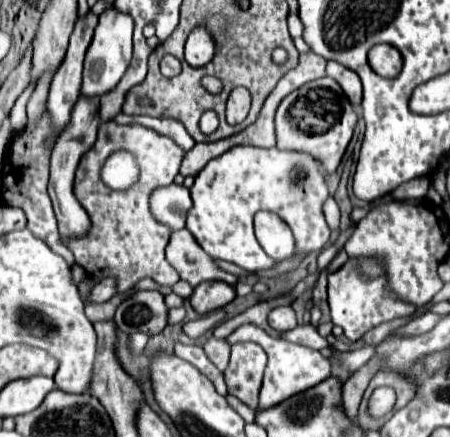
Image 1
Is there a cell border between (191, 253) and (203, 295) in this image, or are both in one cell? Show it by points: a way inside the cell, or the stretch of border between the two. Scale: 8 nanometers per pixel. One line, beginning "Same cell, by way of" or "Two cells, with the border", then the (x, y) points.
Two cells, with the border (193, 287), (198, 286), (202, 282), (222, 281), (233, 286), (237, 295)

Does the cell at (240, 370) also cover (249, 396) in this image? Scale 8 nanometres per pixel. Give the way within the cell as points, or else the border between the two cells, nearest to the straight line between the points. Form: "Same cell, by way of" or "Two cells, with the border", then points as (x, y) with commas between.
Same cell, by way of (243, 383)

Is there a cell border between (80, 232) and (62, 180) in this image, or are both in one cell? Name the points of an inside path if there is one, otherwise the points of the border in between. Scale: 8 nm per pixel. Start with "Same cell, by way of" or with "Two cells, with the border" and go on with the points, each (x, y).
Same cell, by way of (65, 206)

